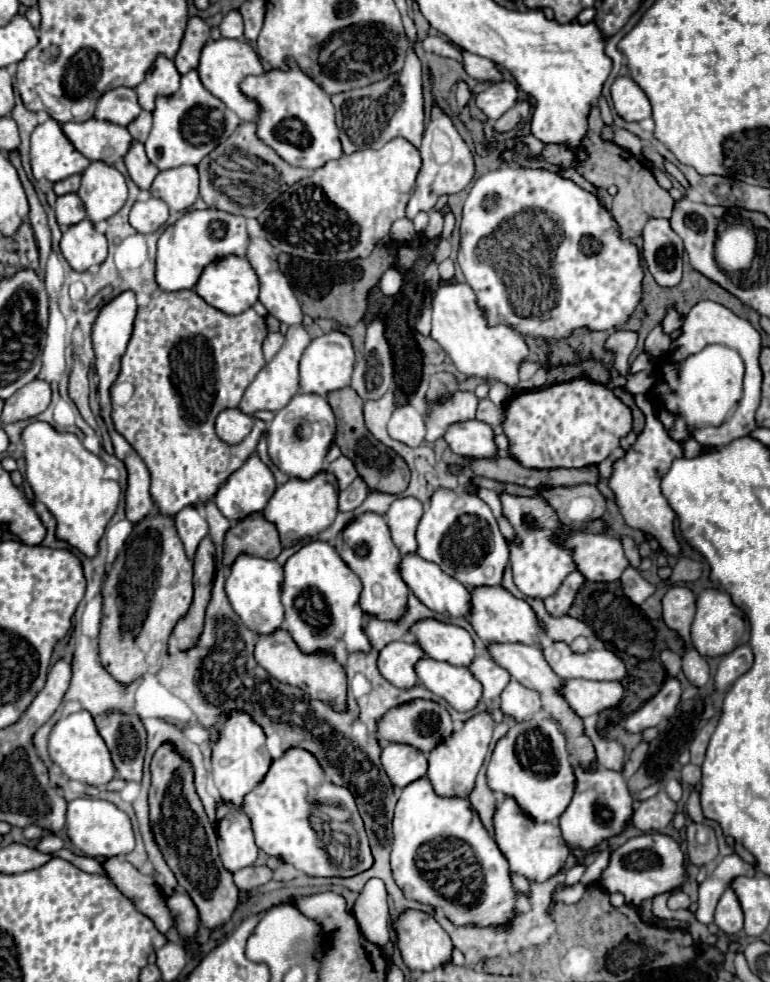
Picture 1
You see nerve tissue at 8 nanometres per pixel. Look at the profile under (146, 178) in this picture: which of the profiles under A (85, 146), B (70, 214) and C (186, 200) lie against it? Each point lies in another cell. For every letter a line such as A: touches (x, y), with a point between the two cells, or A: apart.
A: touches (128, 149)
B: apart
C: touches (153, 181)

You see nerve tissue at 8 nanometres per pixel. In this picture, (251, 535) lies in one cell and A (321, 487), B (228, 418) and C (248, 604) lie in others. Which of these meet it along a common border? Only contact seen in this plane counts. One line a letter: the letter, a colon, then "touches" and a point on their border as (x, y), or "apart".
A: touches (274, 527)
B: apart
C: touches (251, 555)

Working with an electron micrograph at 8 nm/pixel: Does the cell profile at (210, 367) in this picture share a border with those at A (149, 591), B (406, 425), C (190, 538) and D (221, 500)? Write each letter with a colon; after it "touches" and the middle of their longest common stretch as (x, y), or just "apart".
A: touches (163, 515)
B: apart
C: touches (186, 507)
D: touches (230, 475)

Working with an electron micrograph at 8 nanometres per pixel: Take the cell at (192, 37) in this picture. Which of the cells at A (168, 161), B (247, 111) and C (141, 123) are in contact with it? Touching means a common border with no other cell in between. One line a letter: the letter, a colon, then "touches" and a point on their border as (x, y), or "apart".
A: touches (188, 72)
B: touches (200, 54)
C: apart

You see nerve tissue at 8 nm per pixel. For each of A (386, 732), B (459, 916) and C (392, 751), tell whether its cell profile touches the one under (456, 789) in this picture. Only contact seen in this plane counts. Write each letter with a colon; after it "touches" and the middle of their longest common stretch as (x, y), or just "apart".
A: touches (440, 742)
B: touches (441, 795)
C: touches (427, 765)

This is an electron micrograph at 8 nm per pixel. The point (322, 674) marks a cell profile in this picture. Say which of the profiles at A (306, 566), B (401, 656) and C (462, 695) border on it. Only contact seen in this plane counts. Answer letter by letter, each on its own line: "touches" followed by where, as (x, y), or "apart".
A: touches (303, 651)
B: apart
C: apart

